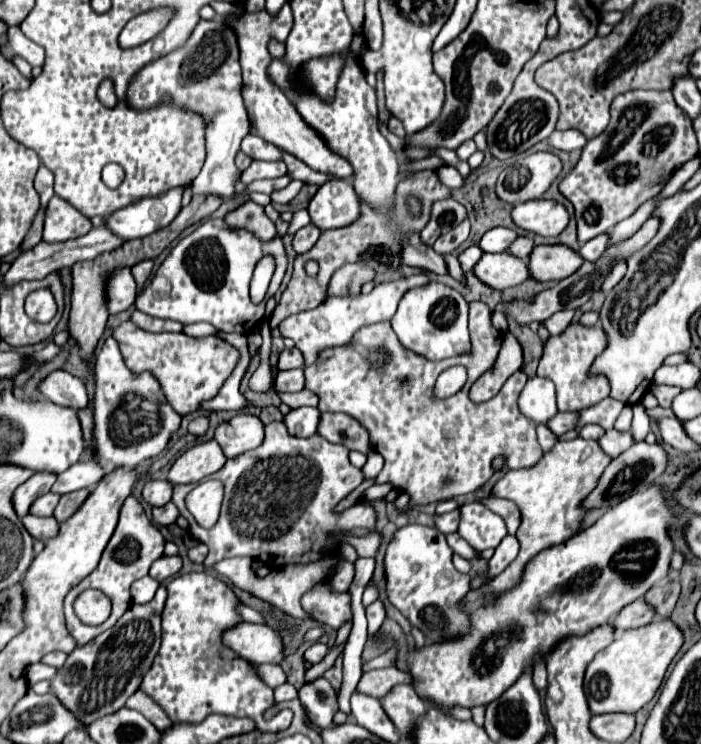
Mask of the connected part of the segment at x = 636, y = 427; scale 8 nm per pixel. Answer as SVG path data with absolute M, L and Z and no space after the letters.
M642 404L634 406L634 420L632 420L632 436L636 442L642 442L650 432L650 418L644 412Z

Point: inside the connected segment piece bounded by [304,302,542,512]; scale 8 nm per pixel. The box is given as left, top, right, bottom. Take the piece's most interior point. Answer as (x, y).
(424, 440)

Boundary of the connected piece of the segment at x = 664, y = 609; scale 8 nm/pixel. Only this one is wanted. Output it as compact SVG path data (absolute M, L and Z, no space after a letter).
M662 582L650 588L648 594L644 594L644 600L648 606L654 608L658 618L670 618L670 612L678 600L680 584L678 582Z

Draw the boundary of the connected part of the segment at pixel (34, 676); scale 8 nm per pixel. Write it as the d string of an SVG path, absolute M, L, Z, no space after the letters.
M30 664L28 668L26 668L26 680L30 682L30 684L36 684L36 682L40 682L40 680L52 680L54 678L54 674L56 674L56 668L52 668L52 666L46 666L46 664Z

